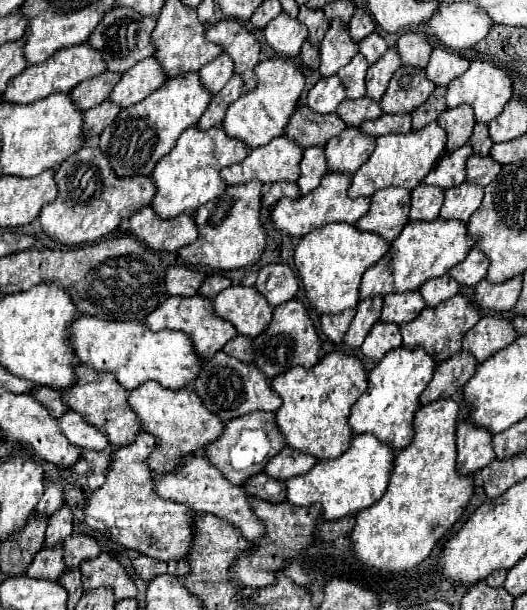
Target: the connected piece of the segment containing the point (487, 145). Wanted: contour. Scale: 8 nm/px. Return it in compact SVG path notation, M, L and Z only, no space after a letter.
M477 123L477 125L475 125L473 137L471 137L471 145L473 145L473 151L475 151L475 153L479 153L479 155L489 155L489 149L491 149L493 141L491 141L491 137L489 137L487 125L483 125L483 123Z

